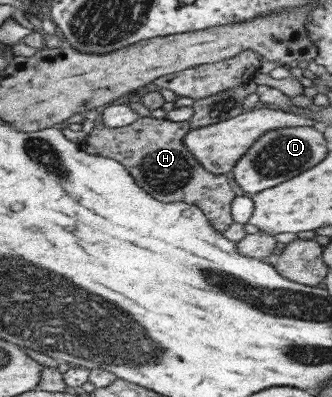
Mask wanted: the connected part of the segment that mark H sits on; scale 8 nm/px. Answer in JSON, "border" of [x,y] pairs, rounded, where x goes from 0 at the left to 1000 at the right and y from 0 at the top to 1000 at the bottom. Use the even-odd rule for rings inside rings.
{"border":[[[295,292],[283,322],[247,360],[253,380],[277,390],[337,395],[383,416],[386,433],[407,443],[410,461],[476,504],[518,511],[554,509],[596,519],[630,544],[642,574],[678,582],[705,564],[699,514],[711,484],[693,469],[693,448],[614,423],[602,403],[566,378],[554,350],[578,327],[572,305],[521,307],[506,300],[422,295],[383,320],[337,322],[313,315]]]}

